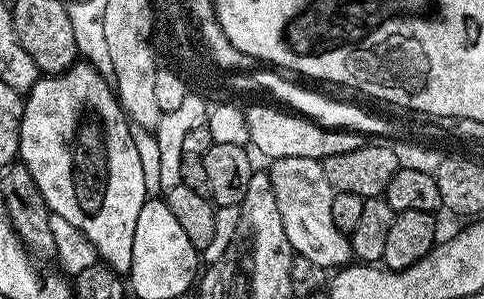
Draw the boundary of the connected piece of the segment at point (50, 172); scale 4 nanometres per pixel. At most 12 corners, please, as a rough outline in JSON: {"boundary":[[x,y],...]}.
{"boundary":[[76,61],[25,95],[51,213],[130,272],[149,198],[128,113]]}

